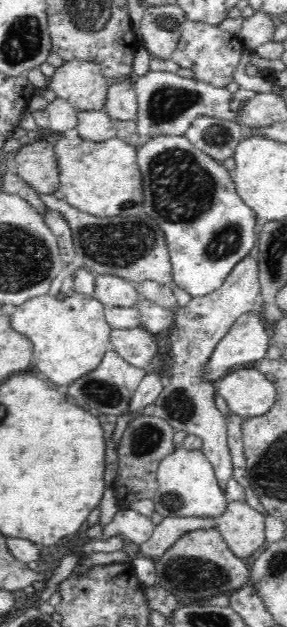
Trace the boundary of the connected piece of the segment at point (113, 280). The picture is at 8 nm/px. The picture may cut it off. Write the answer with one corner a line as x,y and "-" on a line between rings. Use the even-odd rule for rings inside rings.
107,273
107,275
94,274
93,297
103,307
133,307
141,301
135,283
111,273

